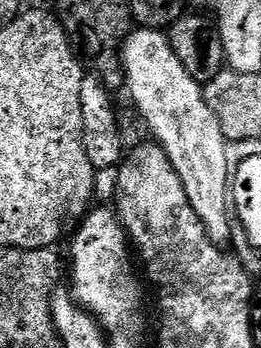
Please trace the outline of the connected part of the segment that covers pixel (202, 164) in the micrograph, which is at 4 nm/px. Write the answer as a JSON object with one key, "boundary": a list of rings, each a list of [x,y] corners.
{"boundary":[[[132,29],[124,37],[121,49],[126,93],[131,93],[140,116],[147,121],[147,126],[151,129],[150,137],[162,146],[177,176],[181,176],[181,184],[185,184],[185,196],[189,196],[189,204],[193,204],[193,210],[197,212],[201,224],[205,224],[205,232],[215,243],[227,244],[223,242],[231,238],[231,224],[233,228],[233,218],[229,213],[229,179],[232,167],[226,159],[228,140],[221,132],[217,116],[213,116],[213,108],[209,108],[205,100],[200,79],[193,77],[185,64],[177,60],[177,52],[173,52],[171,39],[163,30]]]}

